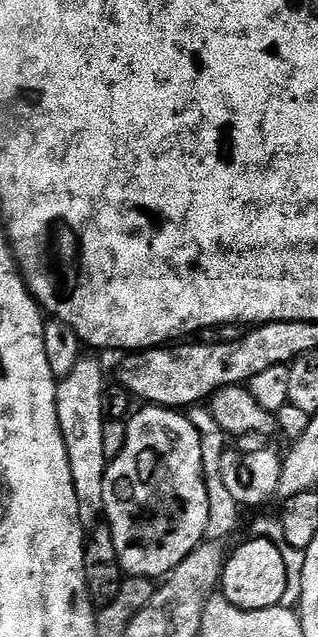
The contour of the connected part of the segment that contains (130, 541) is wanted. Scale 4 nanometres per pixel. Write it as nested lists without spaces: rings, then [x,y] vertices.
[[[152,404],[140,408],[128,419],[123,452],[105,469],[103,518],[111,528],[122,571],[135,578],[161,580],[206,541],[203,448],[201,433],[180,409]]]

